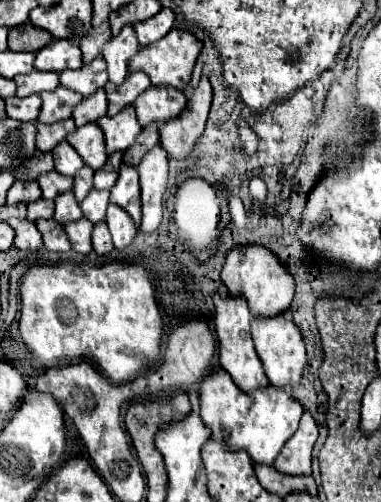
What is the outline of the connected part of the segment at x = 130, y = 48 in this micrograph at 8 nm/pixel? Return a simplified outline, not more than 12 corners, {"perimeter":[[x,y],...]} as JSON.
{"perimeter":[[133,27],[103,45],[109,81],[121,85],[139,51]]}

